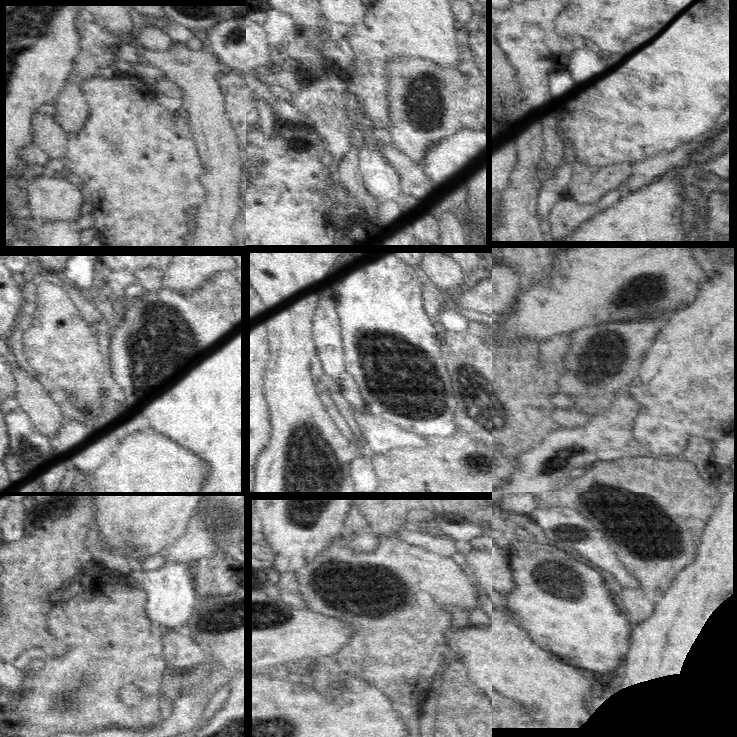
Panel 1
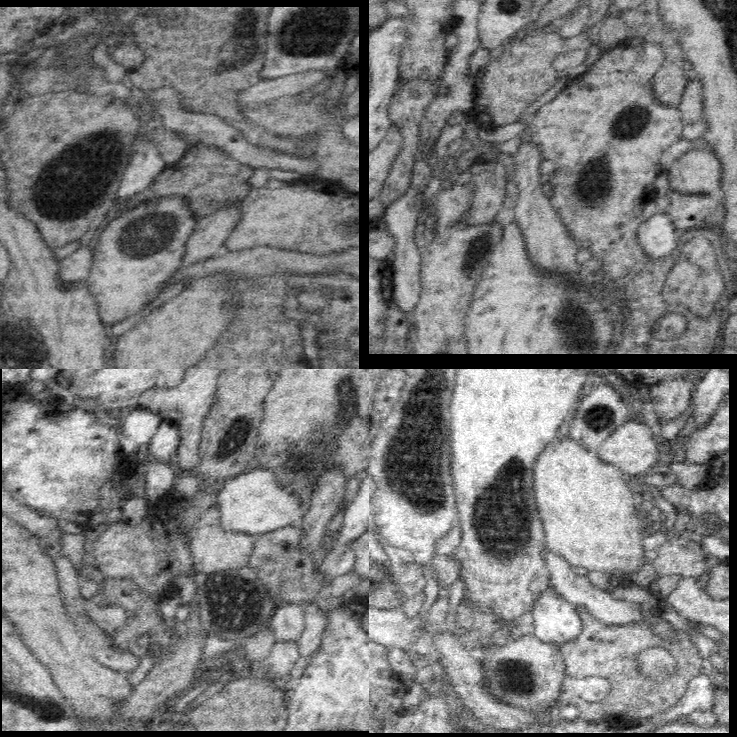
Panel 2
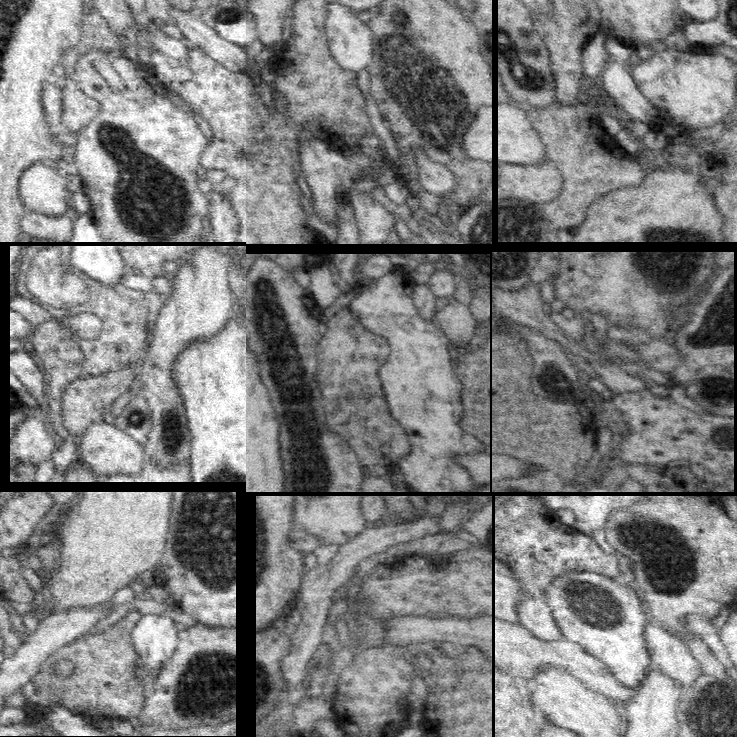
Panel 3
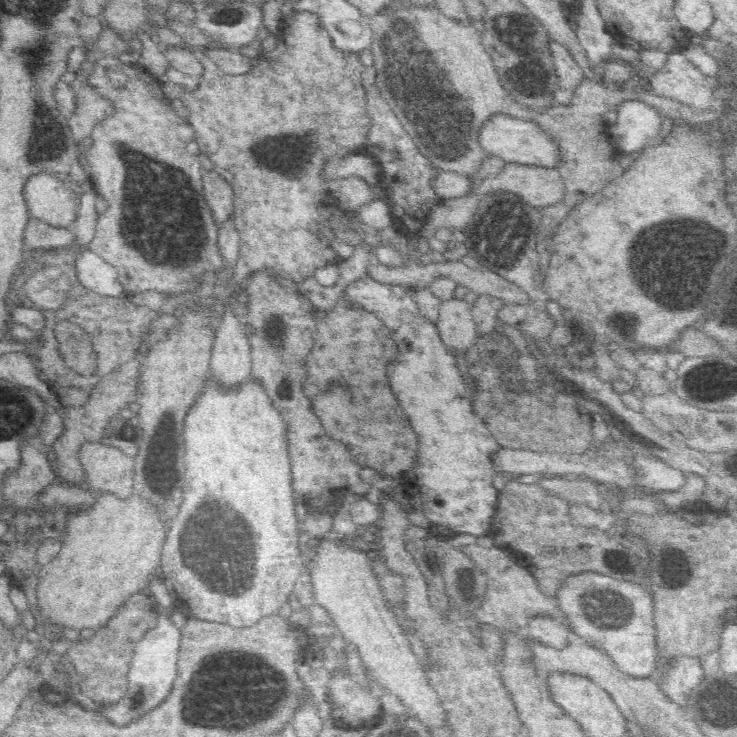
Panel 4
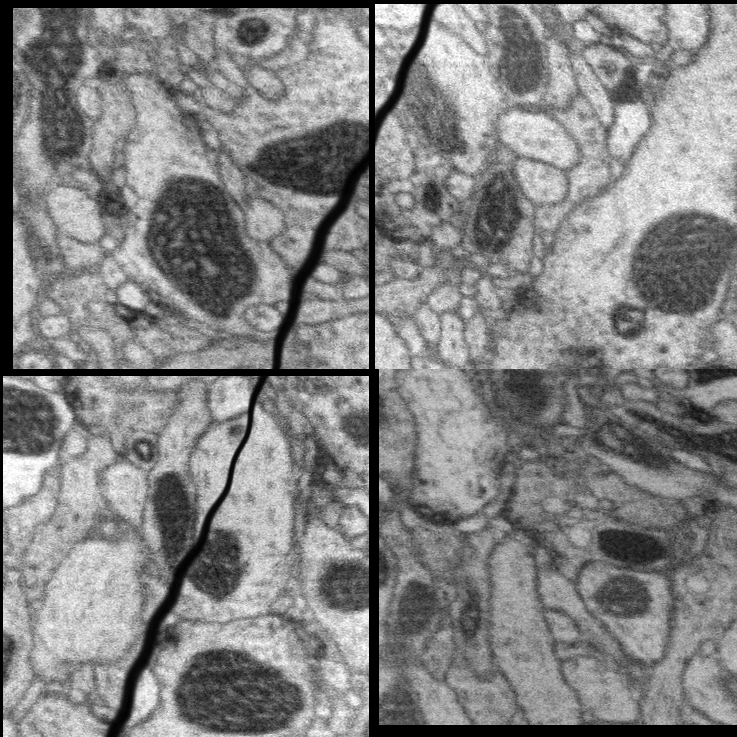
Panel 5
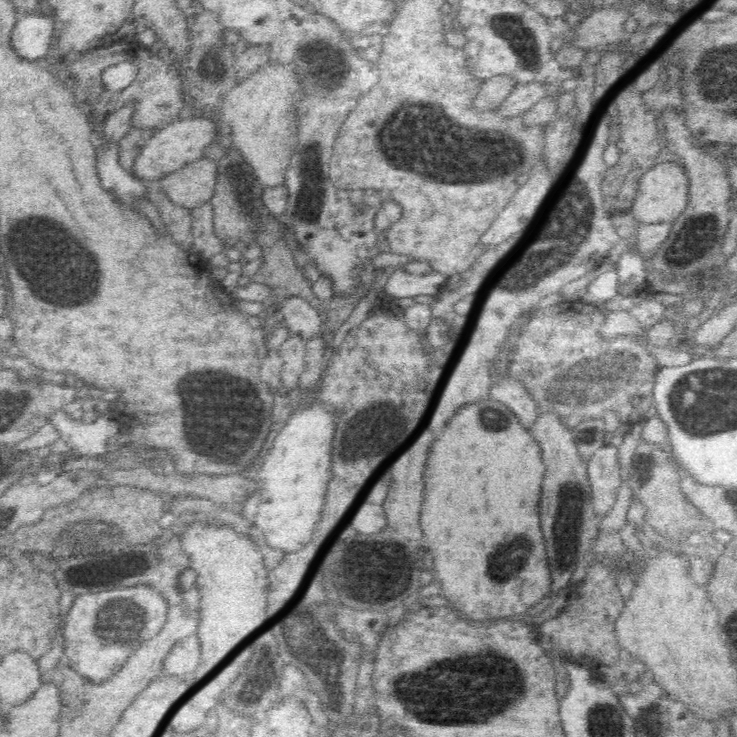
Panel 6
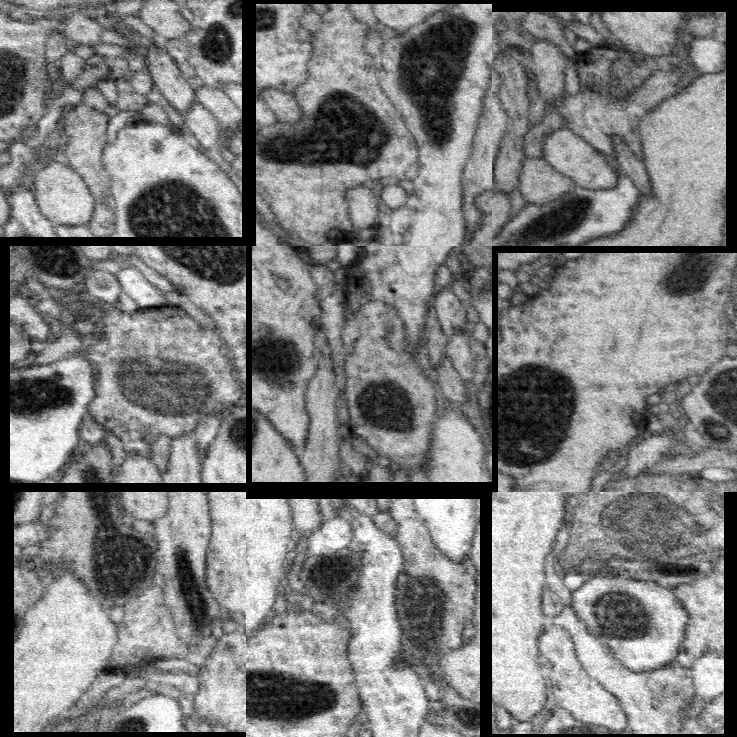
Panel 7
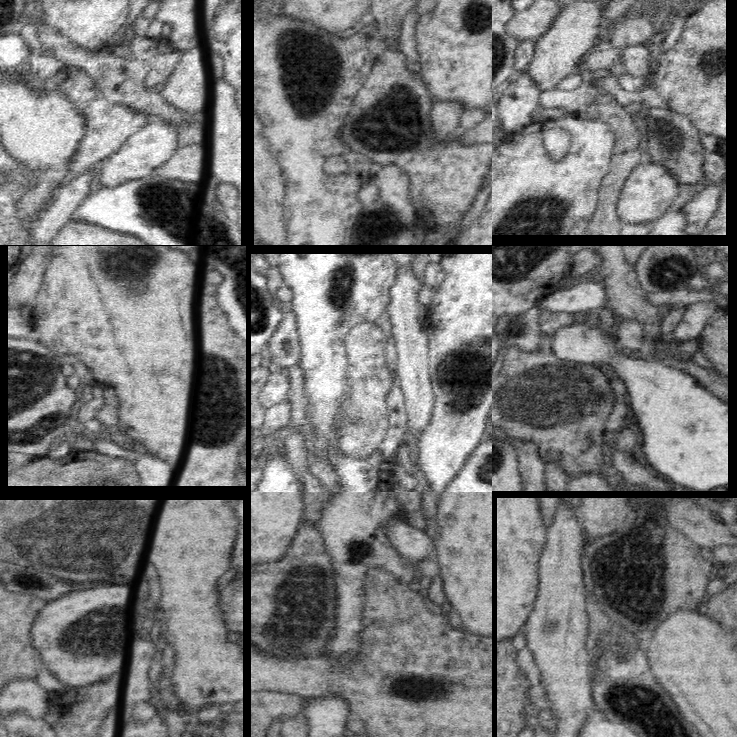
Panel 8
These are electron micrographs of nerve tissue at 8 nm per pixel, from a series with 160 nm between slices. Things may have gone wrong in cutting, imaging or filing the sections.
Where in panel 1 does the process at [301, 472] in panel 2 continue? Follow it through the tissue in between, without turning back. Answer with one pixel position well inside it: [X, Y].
[414, 17]

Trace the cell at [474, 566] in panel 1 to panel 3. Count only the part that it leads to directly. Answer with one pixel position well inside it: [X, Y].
[536, 615]

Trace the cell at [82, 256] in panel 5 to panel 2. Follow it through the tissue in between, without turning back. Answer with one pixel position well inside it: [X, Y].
[686, 211]

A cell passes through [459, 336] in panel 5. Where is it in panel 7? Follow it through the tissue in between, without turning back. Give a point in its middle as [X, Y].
[459, 344]

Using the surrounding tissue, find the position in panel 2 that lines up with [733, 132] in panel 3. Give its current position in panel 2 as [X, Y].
[11, 498]

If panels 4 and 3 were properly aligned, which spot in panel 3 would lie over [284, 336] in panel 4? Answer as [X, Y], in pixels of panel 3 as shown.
[282, 343]

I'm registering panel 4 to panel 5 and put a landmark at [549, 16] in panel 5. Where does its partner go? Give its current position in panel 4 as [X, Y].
[561, 21]

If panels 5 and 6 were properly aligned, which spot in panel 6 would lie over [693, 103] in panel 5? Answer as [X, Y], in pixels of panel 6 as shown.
[37, 109]

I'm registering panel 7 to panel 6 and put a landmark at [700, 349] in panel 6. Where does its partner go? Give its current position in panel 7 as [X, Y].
[35, 348]

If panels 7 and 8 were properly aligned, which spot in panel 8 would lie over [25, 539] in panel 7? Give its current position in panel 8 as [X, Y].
[726, 551]

